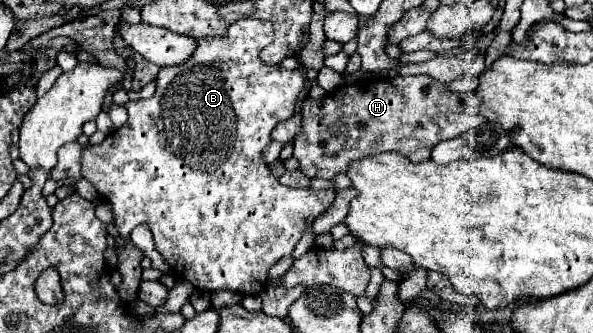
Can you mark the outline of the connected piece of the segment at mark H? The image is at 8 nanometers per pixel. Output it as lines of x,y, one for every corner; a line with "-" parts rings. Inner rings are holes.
427,75
365,79
365,83
351,83
349,87
339,87
323,99
305,99
301,111
301,131
293,139
293,157
299,161
299,171
303,175
321,179
333,179
337,173
345,173
351,161
383,151
397,151
409,157
413,163
421,163
431,157
431,151
437,143
479,127
483,123
479,115
479,105
481,99
477,95
453,93

